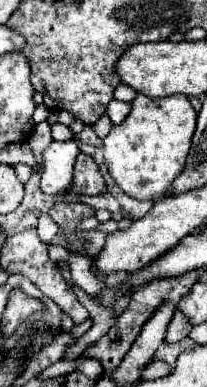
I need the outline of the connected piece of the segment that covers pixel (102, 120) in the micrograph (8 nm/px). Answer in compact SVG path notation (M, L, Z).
M104 113L93 125L93 130L98 137L104 139L104 137L108 135L112 127L113 124L111 120L109 119L108 115Z

